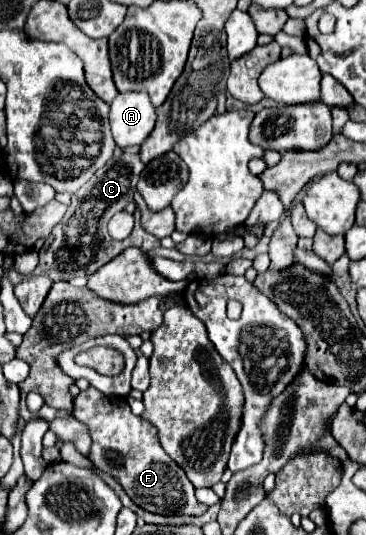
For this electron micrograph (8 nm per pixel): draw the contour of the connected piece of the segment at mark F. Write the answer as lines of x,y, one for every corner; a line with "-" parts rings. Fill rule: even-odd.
87,388
75,396
73,416
89,428
93,440
89,460
99,470
111,474
137,506
163,516
201,516
207,510
207,506
195,498
195,486
189,482
185,472
161,448
155,428
135,416
125,398
105,396
95,388

